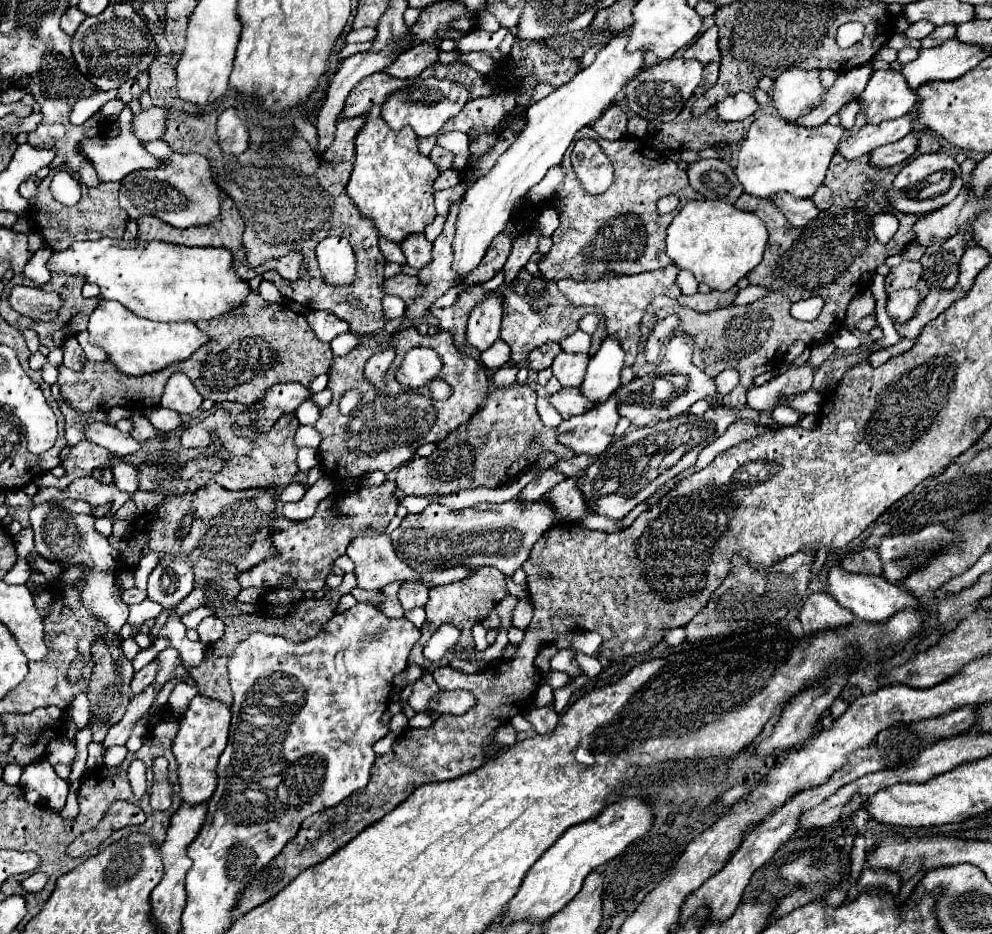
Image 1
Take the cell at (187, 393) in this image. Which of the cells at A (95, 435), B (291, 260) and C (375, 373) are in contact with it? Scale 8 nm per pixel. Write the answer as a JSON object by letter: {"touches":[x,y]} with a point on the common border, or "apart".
{"A":"apart","B":"apart","C":"apart"}

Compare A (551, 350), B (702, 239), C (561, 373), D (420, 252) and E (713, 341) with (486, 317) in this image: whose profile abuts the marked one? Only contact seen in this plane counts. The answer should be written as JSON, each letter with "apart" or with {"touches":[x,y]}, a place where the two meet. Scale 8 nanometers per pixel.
{"A":"apart","B":"apart","C":"apart","D":"apart","E":"apart"}

